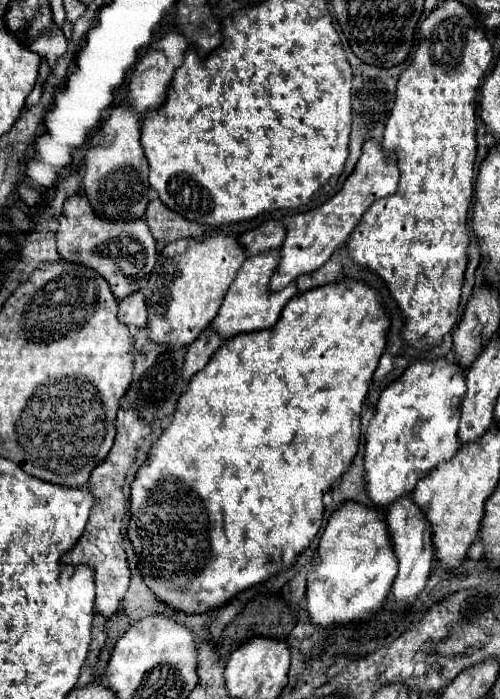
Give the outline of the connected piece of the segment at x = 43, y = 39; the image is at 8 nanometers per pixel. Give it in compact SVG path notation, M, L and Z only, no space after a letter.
M51 23L51 31L47 31L47 35L39 35L39 39L31 41L29 49L47 57L49 67L53 69L57 59L67 51L67 39L65 39L63 31L59 29L59 25Z

